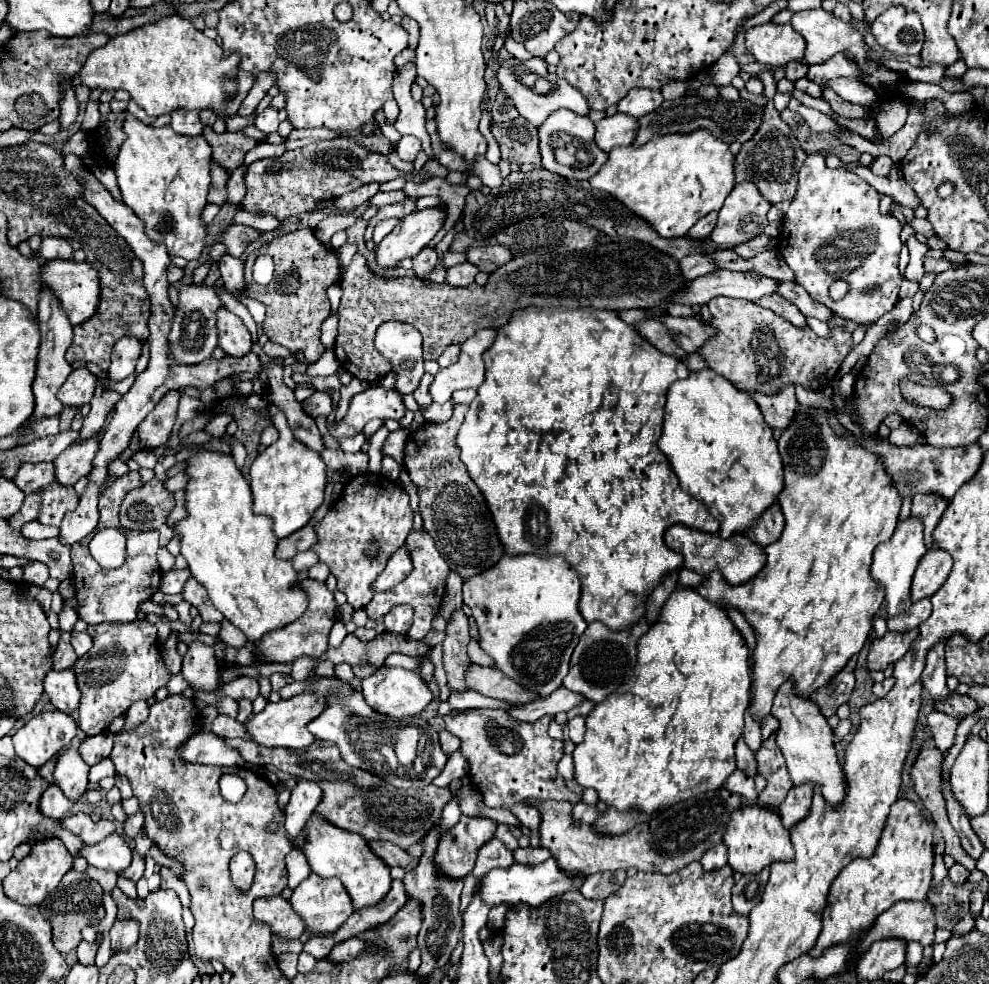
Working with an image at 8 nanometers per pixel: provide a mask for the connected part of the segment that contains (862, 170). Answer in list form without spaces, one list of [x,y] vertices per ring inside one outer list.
[[[836,156],[827,157],[826,164],[830,168],[843,167],[848,171],[857,173],[871,187],[875,187],[881,195],[889,195],[893,201],[903,203],[905,207],[915,209],[919,205],[919,201],[913,197],[913,189],[909,189],[909,185],[903,179],[903,173],[901,173],[901,167],[899,165],[893,165],[893,169],[891,169],[891,173],[887,177],[877,177],[877,175],[871,173],[869,167],[863,167],[859,163],[845,163]]]

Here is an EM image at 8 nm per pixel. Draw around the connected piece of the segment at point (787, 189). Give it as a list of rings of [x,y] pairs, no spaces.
[[[765,71],[761,75],[757,75],[757,79],[761,79],[761,83],[765,85],[765,97],[769,101],[763,109],[763,117],[761,117],[761,125],[759,125],[757,133],[753,135],[753,139],[745,141],[739,149],[739,153],[735,155],[735,181],[737,183],[753,181],[755,187],[759,189],[759,193],[771,205],[775,205],[775,203],[781,203],[781,201],[791,201],[795,197],[797,173],[799,173],[801,165],[805,163],[807,155],[801,149],[801,145],[797,145],[797,139],[793,137],[791,127],[785,121],[781,121],[779,113],[773,107],[773,95],[777,93],[773,73]]]

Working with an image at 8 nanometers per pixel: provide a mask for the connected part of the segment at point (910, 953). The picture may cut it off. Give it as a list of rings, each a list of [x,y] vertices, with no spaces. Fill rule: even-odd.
[[[907,943],[907,957],[905,957],[905,965],[907,967],[915,967],[921,961],[923,955],[923,947],[917,943]]]

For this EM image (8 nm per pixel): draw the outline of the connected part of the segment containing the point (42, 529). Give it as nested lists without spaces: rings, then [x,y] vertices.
[[[35,520],[25,524],[21,532],[23,536],[29,540],[41,540],[57,537],[59,535],[59,528],[46,526]]]

